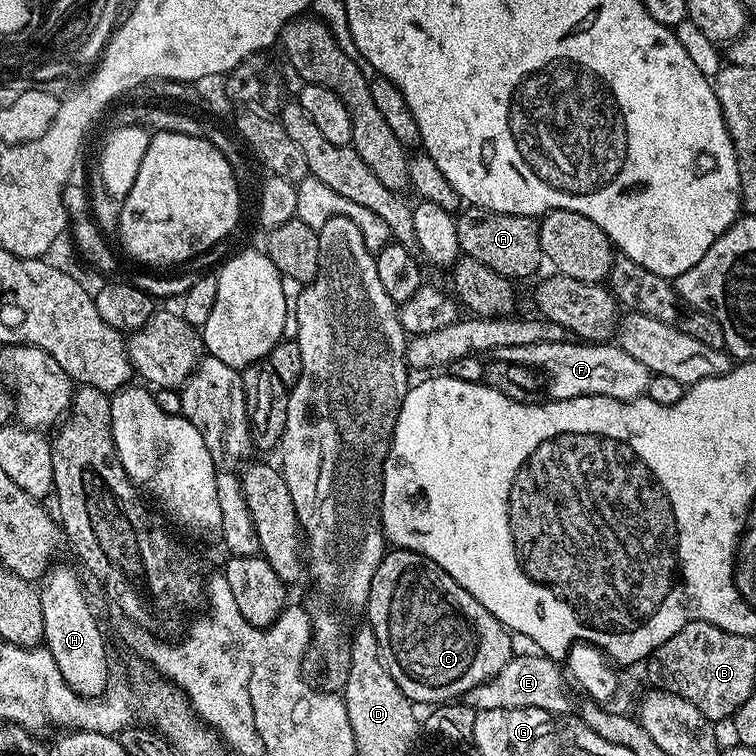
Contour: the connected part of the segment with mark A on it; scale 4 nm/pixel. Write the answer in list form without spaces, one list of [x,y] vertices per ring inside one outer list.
[[[487,210],[463,212],[456,216],[458,246],[463,255],[478,258],[482,266],[490,266],[490,270],[513,282],[519,282],[523,276],[532,276],[539,270],[544,255],[540,245],[540,221],[537,217]]]

